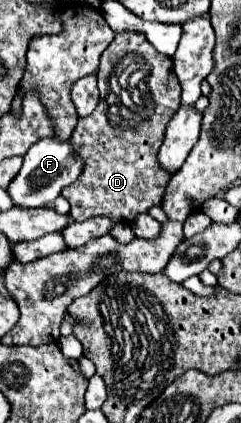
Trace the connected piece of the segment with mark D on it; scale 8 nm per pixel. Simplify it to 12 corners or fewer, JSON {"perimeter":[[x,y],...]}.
{"perimeter":[[142,34],[100,56],[100,102],[72,144],[70,216],[130,224],[160,206],[180,106]]}

